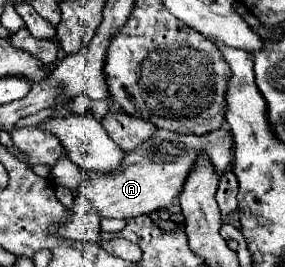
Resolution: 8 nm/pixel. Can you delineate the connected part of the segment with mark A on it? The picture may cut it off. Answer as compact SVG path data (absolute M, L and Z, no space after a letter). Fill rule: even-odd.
M221 127L205 135L179 135L175 131L157 129L153 137L145 141L145 145L139 145L139 149L125 153L119 169L113 169L111 173L85 173L85 179L77 189L75 207L71 209L69 219L65 223L59 223L55 233L65 241L95 243L101 241L99 221L103 217L131 219L169 207L183 189L183 183L197 155L203 151L215 165L215 171L221 175L233 159L233 137L229 129Z

